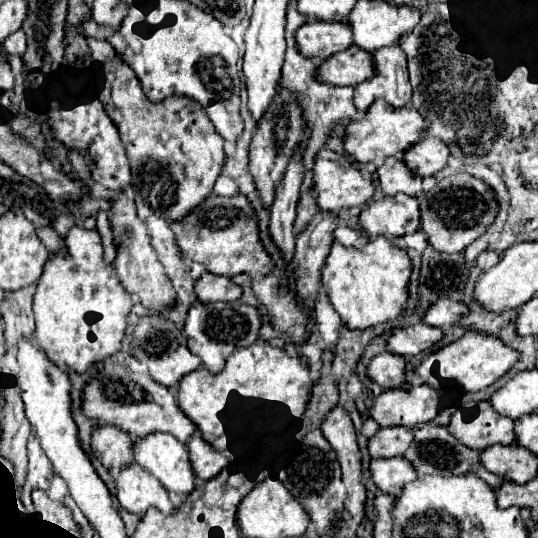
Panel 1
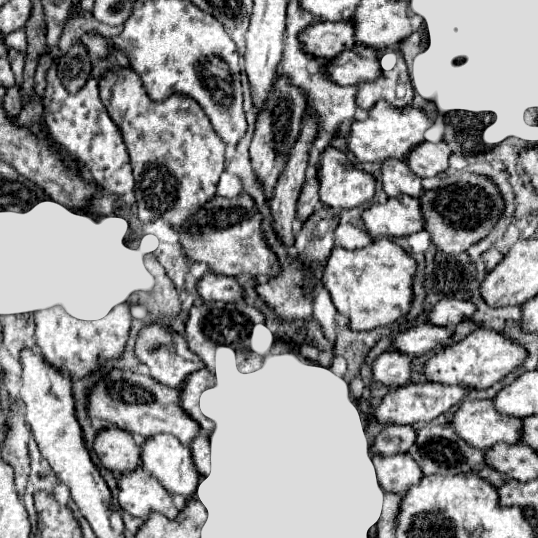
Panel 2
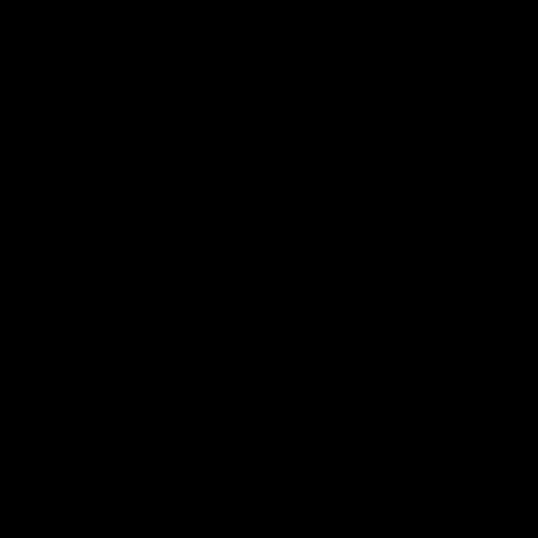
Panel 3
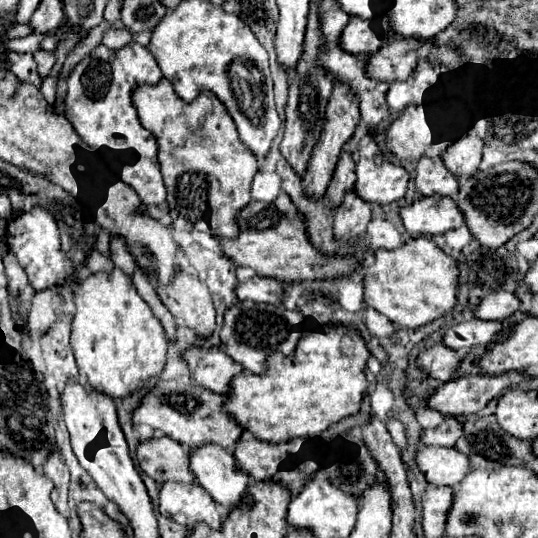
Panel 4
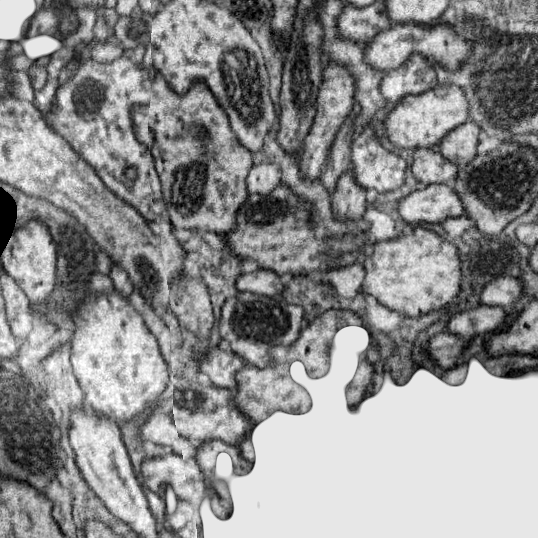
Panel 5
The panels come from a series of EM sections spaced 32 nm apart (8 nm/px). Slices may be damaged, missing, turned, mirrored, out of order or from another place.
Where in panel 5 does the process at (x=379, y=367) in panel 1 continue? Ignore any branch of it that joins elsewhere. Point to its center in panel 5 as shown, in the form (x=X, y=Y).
(x=447, y=348)

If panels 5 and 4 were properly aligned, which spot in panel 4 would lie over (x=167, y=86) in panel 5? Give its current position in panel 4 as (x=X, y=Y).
(x=174, y=91)

